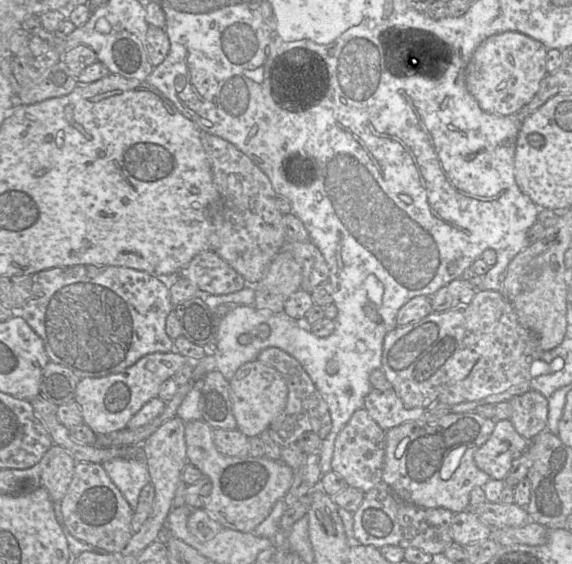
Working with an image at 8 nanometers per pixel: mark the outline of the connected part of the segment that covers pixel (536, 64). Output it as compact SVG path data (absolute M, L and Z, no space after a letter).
M504 31L483 40L475 49L465 70L467 90L480 108L489 114L511 115L528 104L547 75L547 47L518 31Z

